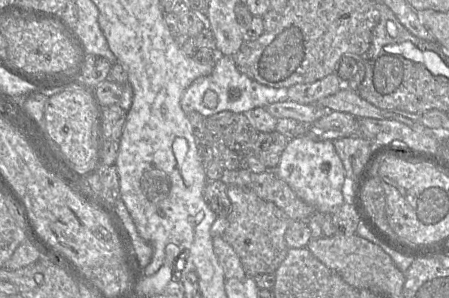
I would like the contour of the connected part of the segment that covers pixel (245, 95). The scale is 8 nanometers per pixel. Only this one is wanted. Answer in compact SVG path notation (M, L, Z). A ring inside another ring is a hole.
M222 55L215 63L210 75L197 78L184 91L181 97L181 107L187 115L191 112L198 112L205 118L209 118L222 111L231 111L234 114L246 114L257 107L266 108L272 103L281 101L289 101L288 88L274 88L258 83L237 69L233 56ZM208 89L215 91L219 97L217 107L212 109L206 107L203 102L204 94Z

